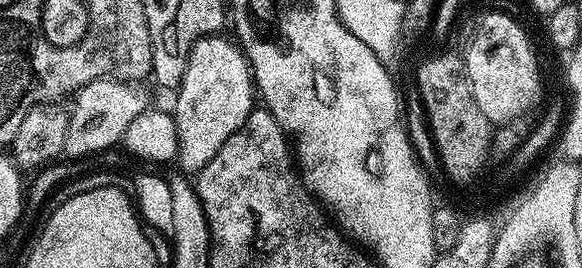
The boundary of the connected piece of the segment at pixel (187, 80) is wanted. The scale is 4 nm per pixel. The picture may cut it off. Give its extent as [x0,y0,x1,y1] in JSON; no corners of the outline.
[173,33,253,173]

